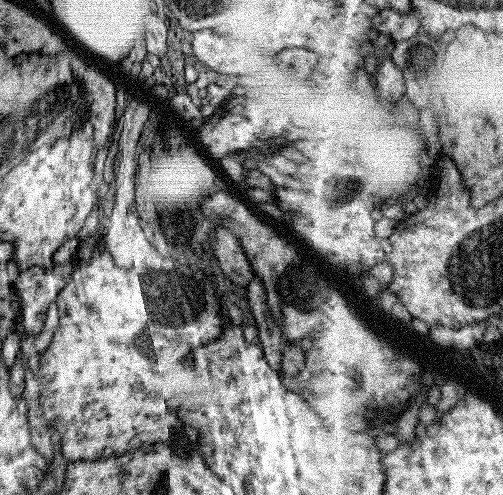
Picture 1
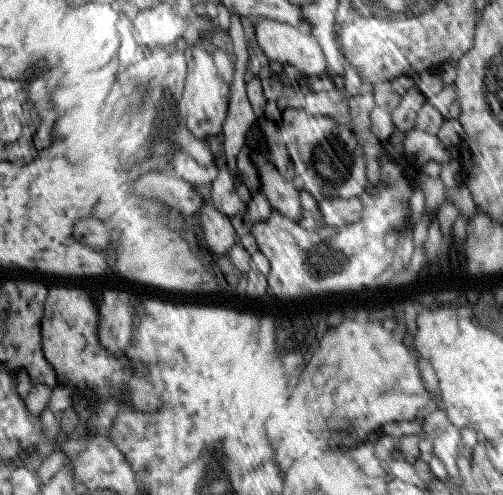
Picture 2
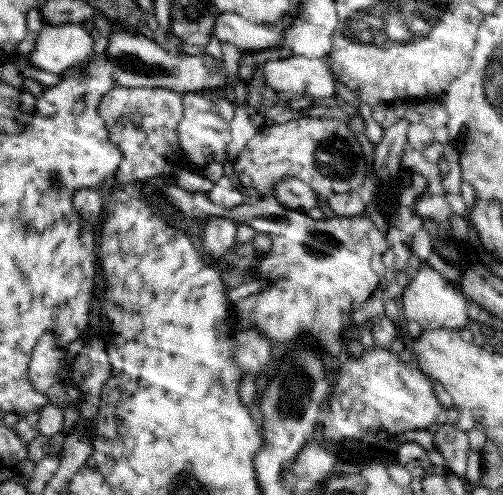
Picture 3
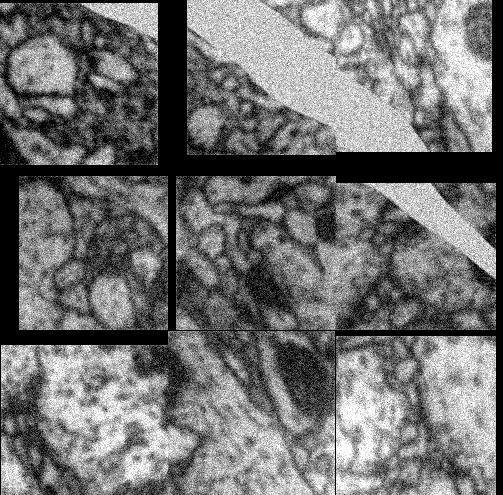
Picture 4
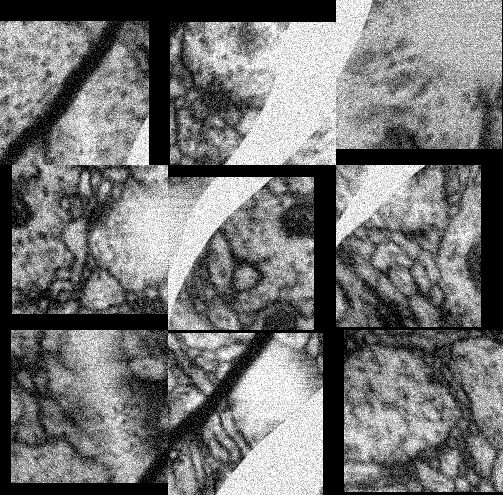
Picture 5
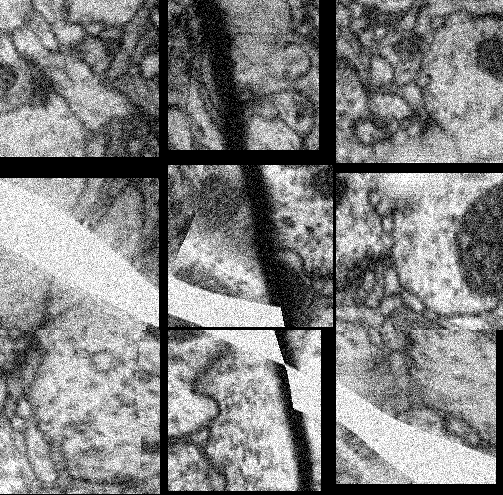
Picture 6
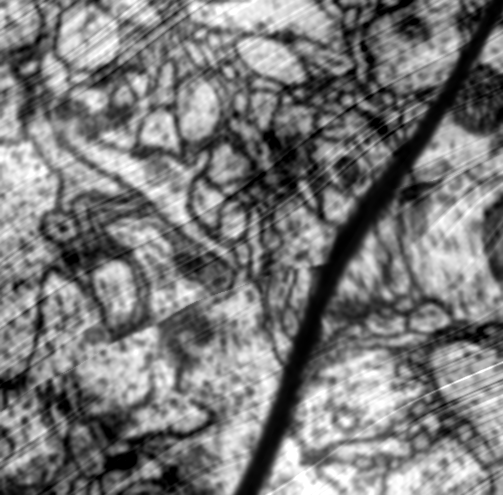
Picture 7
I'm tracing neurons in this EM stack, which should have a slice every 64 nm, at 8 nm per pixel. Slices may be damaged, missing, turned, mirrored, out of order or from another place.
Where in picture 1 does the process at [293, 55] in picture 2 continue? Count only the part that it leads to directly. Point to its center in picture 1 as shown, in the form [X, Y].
[223, 55]

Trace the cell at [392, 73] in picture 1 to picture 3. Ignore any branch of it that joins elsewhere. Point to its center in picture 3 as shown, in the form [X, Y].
[420, 135]

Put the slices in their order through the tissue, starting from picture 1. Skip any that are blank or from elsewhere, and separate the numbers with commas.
1, 6, 4, 7, 5, 2, 3

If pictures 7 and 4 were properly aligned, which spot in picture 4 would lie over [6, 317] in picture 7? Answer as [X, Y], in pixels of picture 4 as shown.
[7, 371]

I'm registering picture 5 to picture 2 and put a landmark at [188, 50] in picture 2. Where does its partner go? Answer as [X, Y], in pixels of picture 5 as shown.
[174, 386]

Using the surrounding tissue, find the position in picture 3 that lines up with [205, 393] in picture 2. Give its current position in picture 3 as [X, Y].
[178, 422]

